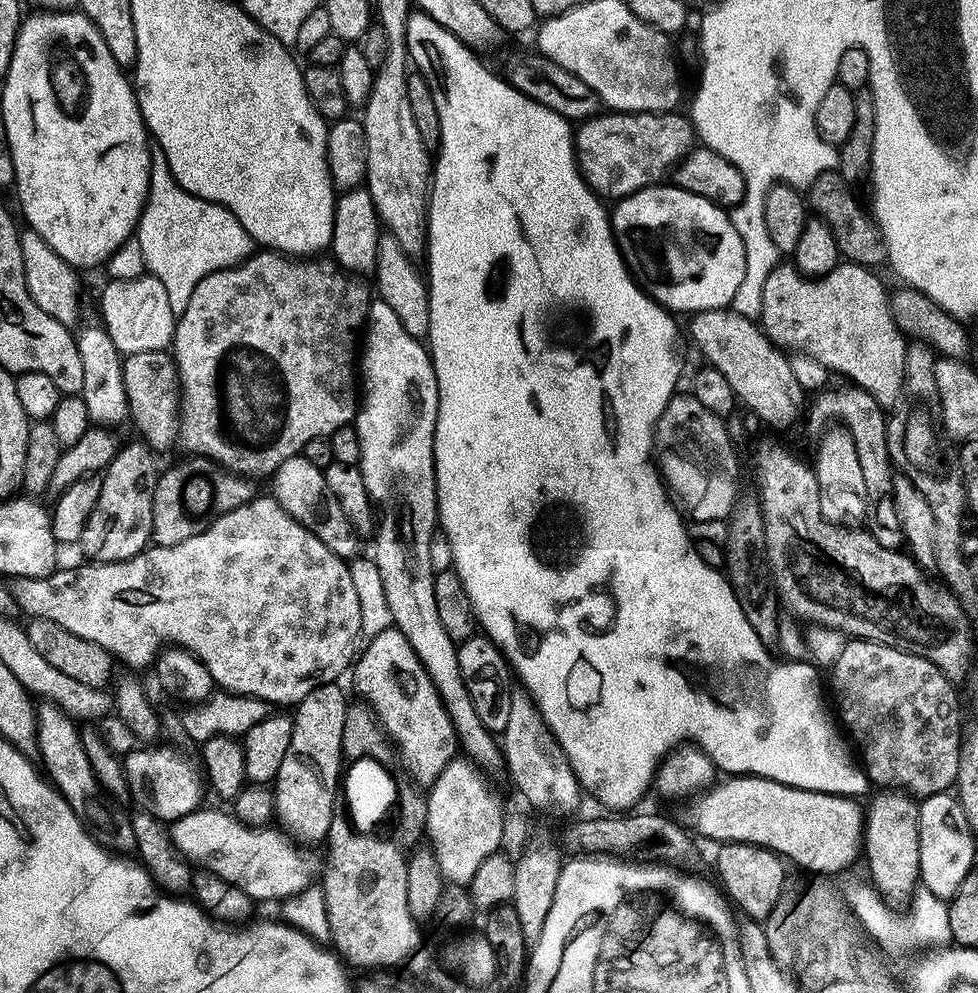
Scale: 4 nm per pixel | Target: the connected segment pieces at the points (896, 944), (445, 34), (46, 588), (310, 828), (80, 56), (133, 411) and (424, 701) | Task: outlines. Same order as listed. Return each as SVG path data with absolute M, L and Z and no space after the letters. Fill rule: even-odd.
M854 880L846 886L843 885L842 895L859 927L883 944L880 948L885 955L910 952L914 947L924 948L928 945L932 945L932 948L947 947L953 941L950 934L947 903L934 896L923 886L913 891L911 914L902 912L898 917L890 908L892 906L885 900L885 897L880 895L871 883L865 882L864 884Z
M416 10L409 15L406 22L406 46L408 59L414 65L415 71L426 78L430 90L434 94L434 106L438 106L440 119L440 146L434 156L434 167L428 194L428 243L426 245L426 283L428 286L428 301L430 302L430 330L426 337L426 347L432 357L432 365L436 371L438 382L438 414L436 415L436 433L434 434L434 458L436 459L436 510L439 527L446 534L452 551L454 570L462 578L466 586L466 594L470 594L472 611L476 614L479 627L483 635L491 640L504 653L509 669L514 673L522 688L527 692L536 708L541 714L548 731L560 744L570 767L580 781L580 787L588 792L600 804L612 808L608 810L632 810L636 803L643 798L654 784L654 777L661 760L678 744L691 742L701 748L724 774L738 774L738 728L740 728L740 712L738 704L746 700L756 700L766 708L772 708L776 696L770 690L770 662L773 653L764 647L764 643L754 634L754 626L746 622L746 614L742 614L742 606L736 597L736 591L725 573L719 568L706 566L702 558L696 553L693 541L689 537L686 521L678 511L677 505L670 499L670 493L661 477L659 467L654 459L654 445L656 443L656 424L659 422L662 410L671 402L677 391L676 383L680 380L680 356L676 353L676 320L677 317L663 308L660 303L652 299L647 291L638 283L635 275L624 262L624 255L620 253L620 246L612 234L612 221L609 209L604 209L605 201L592 187L584 181L580 173L580 166L576 163L576 145L574 143L574 128L563 116L554 110L534 102L526 94L512 87L503 75L495 74L479 60L473 49L466 47L450 30L446 30L434 18L430 18L422 11Z
M255 498L248 504L242 505L241 508L230 510L224 515L217 515L208 525L210 526L205 532L204 529L198 530L192 537L178 545L149 546L134 558L122 562L113 564L87 562L88 564L82 565L81 568L61 567L50 576L11 577L10 587L16 599L16 607L21 613L25 612L25 617L34 620L49 620L58 622L58 626L66 626L70 634L78 634L78 638L86 638L86 642L94 642L102 646L112 653L119 663L121 660L132 668L144 668L147 664L148 667L155 665L161 651L169 646L184 648L190 655L202 661L217 689L234 695L266 700L272 706L277 706L277 704L295 706L318 686L337 683L341 679L339 676L344 671L345 673L349 671L358 652L356 640L361 639L362 610L358 606L358 590L354 590L351 567L334 555L309 528L299 524L290 514L286 514L284 507L274 498L268 498L268 500Z
M290 744L274 781L274 816L277 821L280 819L279 827L301 845L327 841L332 814L338 808L336 794L338 798L338 783L328 780L322 764L314 756L304 754Z
M36 10L33 16L25 15L20 21L18 38L14 46L14 58L10 62L10 70L3 77L4 84L4 108L2 114L6 118L6 134L8 145L14 158L14 193L20 199L20 212L31 231L36 232L44 239L46 246L58 254L66 263L77 270L83 268L96 268L103 265L122 246L122 242L133 239L136 225L140 222L140 215L144 204L148 201L148 179L150 178L150 133L144 126L144 119L140 113L140 107L136 101L134 84L126 77L125 69L121 68L114 54L110 54L110 46L106 46L106 38L98 34L98 26L86 18L86 14L79 10L70 12L46 12Z
M142 350L142 354L125 355L123 362L128 414L140 431L139 439L157 454L170 451L180 430L180 379L171 351Z
M393 626L382 630L382 634L367 641L355 661L351 676L360 695L357 697L371 708L385 736L392 741L398 760L417 780L413 781L420 786L432 785L448 763L457 759L456 731L434 682L399 628Z

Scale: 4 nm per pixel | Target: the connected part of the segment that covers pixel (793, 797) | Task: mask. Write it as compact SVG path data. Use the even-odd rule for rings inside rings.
M744 774L721 779L709 787L697 800L694 824L706 838L717 843L742 843L768 848L777 855L791 860L811 874L834 874L851 866L856 855L862 852L862 833L865 813L851 796L835 796L827 790L811 792L786 786L764 776Z

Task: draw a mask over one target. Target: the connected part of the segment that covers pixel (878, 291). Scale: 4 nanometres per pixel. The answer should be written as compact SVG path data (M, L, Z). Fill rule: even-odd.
M841 262L834 270L830 270L830 274L813 278L802 275L795 263L787 263L777 263L770 278L766 278L766 286L762 286L762 310L758 323L765 335L781 350L793 348L793 353L818 358L818 362L825 366L842 364L843 374L851 379L849 381L853 385L870 393L883 409L895 408L901 396L884 400L884 392L903 393L908 344L892 316L890 292L872 273L875 271L862 264Z

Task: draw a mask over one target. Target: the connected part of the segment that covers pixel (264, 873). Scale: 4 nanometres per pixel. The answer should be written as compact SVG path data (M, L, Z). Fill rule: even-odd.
M197 807L195 812L170 824L172 844L189 865L218 874L218 878L241 888L256 902L296 896L311 886L315 876L317 879L318 864L316 868L315 862L303 856L301 849L283 831L272 826L249 828L227 811L215 812L204 807Z

